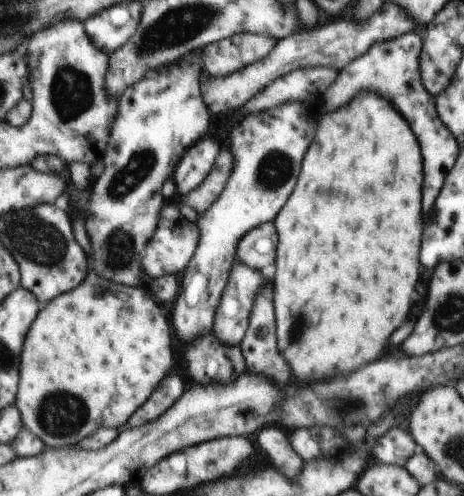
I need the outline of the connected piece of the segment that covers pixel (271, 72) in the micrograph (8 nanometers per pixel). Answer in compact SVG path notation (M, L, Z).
M384 2L380 12L372 14L366 22L354 22L354 20L338 20L330 22L328 26L322 26L318 30L310 30L304 34L292 34L284 40L278 40L274 46L272 54L268 54L266 59L254 63L244 70L242 74L234 74L230 77L206 78L204 72L201 73L202 83L206 88L206 102L210 102L210 110L215 114L228 114L228 112L238 112L246 105L252 97L261 92L270 82L280 78L282 74L288 74L290 70L296 70L298 66L334 66L334 68L344 68L344 64L352 62L356 56L362 56L368 52L374 44L398 38L402 34L418 32L420 37L425 35L427 25L420 25L408 16L408 12L396 4Z

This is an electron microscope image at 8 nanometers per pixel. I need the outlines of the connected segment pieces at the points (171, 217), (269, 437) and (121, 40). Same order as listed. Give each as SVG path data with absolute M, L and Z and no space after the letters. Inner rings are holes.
M167 203L165 209L161 210L160 224L158 224L157 230L145 246L142 269L150 279L158 279L166 275L180 276L189 267L189 262L196 256L197 246L198 228L196 228L196 223L192 222L192 228L184 226L178 206ZM176 220L178 220L178 230L176 230Z
M276 426L264 428L264 432L258 434L258 444L268 454L272 466L280 474L284 474L290 480L300 474L302 458L298 460L298 454L292 450L289 439L280 428L276 428Z
M122 2L122 6L112 6L110 10L102 10L102 14L88 18L84 30L90 34L90 42L94 42L96 49L109 56L137 33L142 12L144 3Z

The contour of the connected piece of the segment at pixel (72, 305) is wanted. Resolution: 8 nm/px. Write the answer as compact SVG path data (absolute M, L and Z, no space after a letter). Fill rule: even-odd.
M92 269L89 270L85 281L77 288L71 289L69 293L63 293L52 302L48 302L42 308L42 314L38 314L38 322L34 322L34 326L30 326L30 334L26 334L26 350L21 351L22 356L22 382L18 382L18 402L15 402L23 427L30 430L46 448L61 448L62 446L79 445L79 443L89 437L94 430L98 430L100 426L112 426L112 428L122 428L128 418L148 400L148 396L154 392L154 388L160 384L160 380L170 372L172 368L172 330L168 320L164 318L162 310L158 308L158 304L146 294L142 292L142 288L128 288L127 285L114 283L101 275L98 275Z

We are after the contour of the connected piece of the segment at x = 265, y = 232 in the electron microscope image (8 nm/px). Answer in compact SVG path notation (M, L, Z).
M273 222L259 225L247 233L237 250L237 261L262 271L275 263L277 231Z

